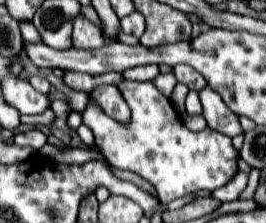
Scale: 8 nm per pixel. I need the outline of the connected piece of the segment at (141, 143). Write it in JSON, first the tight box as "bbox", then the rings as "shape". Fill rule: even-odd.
{"bbox":[82,80,237,204],"shape":[[[125,80],[119,84],[119,90],[131,108],[131,122],[128,125],[114,122],[115,120],[103,113],[94,101],[88,102],[82,115],[82,123],[92,130],[95,144],[102,149],[103,155],[113,157],[113,168],[131,170],[139,174],[141,178],[145,178],[149,184],[153,184],[161,202],[165,204],[185,194],[191,194],[191,192],[199,192],[199,190],[211,192],[215,188],[221,188],[237,174],[237,150],[233,148],[229,136],[219,134],[217,130],[211,130],[211,128],[205,128],[201,132],[191,132],[189,128],[185,128],[169,98],[163,96],[157,88],[153,88],[151,82]]]}

